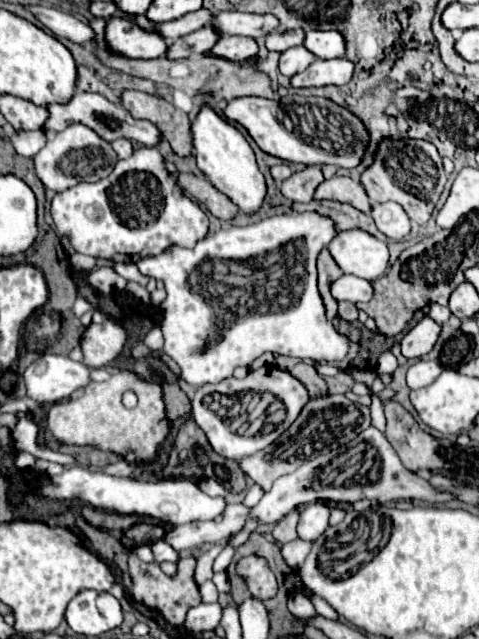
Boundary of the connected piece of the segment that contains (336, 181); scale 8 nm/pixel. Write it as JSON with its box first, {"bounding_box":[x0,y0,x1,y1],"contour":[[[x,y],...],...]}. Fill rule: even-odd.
{"bounding_box":[314,177,372,213],"contour":[[[332,177],[332,179],[324,181],[318,187],[314,199],[334,199],[334,201],[350,203],[352,207],[360,209],[362,213],[370,213],[370,209],[372,209],[364,185],[350,177]]]}

